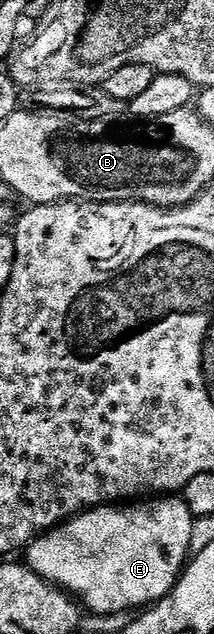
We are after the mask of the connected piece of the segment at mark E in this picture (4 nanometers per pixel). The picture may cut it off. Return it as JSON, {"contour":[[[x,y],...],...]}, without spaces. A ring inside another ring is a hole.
{"contour":[[[176,494],[148,498],[143,502],[128,502],[123,506],[90,508],[37,536],[26,549],[26,563],[43,580],[63,588],[89,613],[112,615],[140,610],[168,595],[180,579],[180,573],[190,559],[193,519],[186,502]]]}

